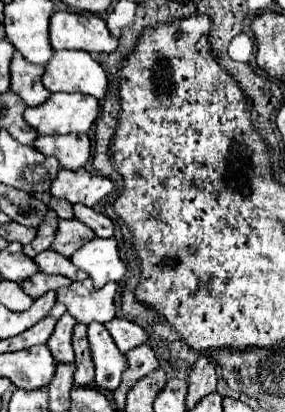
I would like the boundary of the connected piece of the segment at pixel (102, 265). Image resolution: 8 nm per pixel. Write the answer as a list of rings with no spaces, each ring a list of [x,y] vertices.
[[[94,238],[76,250],[70,260],[80,270],[88,272],[96,288],[102,288],[108,282],[120,282],[126,274],[126,264],[120,258],[118,242],[114,238]]]

